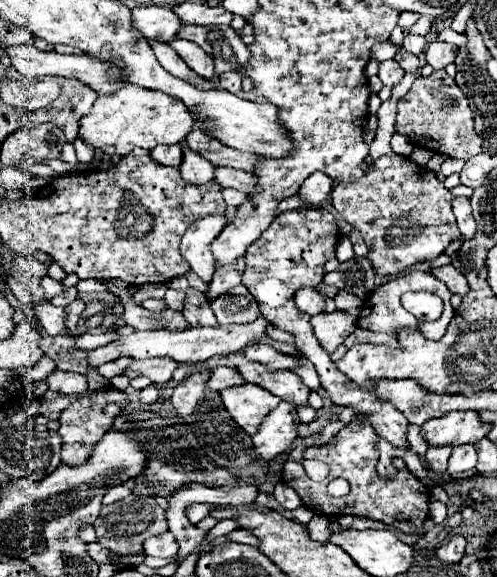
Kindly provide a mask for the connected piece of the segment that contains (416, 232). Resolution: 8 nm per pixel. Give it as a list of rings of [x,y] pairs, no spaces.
[[[405,73],[402,83],[392,87],[390,101],[382,103],[376,113],[378,131],[376,139],[370,143],[372,169],[358,181],[338,183],[330,193],[334,209],[362,233],[368,245],[368,259],[382,277],[398,275],[414,263],[436,259],[454,237],[460,237],[450,205],[452,193],[430,169],[416,165],[410,157],[396,155],[390,147],[396,123],[396,103],[410,90],[415,79],[415,74]]]

